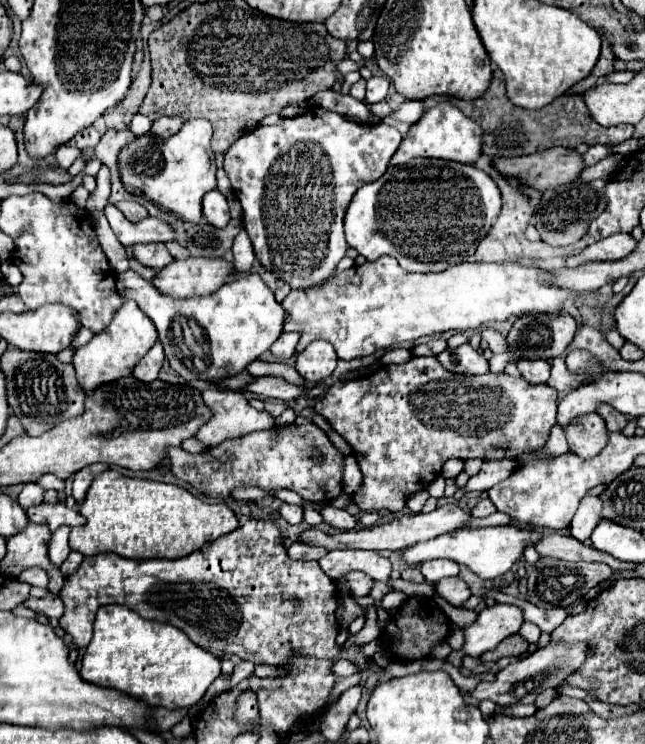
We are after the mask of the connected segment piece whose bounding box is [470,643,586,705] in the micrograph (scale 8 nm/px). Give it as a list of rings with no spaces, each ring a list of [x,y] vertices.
[[[548,643],[542,649],[536,649],[532,655],[528,655],[524,661],[510,663],[502,671],[494,675],[494,681],[480,681],[470,695],[476,699],[490,699],[496,705],[514,705],[514,703],[534,703],[536,695],[548,687],[556,687],[558,683],[564,683],[564,679],[574,673],[586,655],[586,645],[576,643],[576,645],[564,645],[564,643]]]

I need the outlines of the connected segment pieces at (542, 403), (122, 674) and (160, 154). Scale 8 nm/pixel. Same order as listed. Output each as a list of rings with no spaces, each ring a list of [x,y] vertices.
[[[412,357],[408,363],[400,363],[400,365],[384,365],[378,367],[378,371],[358,377],[358,379],[350,379],[350,381],[338,381],[334,383],[334,393],[322,397],[322,401],[316,401],[314,405],[316,413],[322,413],[322,417],[332,425],[332,429],[344,437],[348,441],[348,445],[354,451],[354,457],[360,465],[360,471],[364,475],[362,485],[354,491],[354,503],[360,507],[360,511],[378,511],[378,509],[388,509],[392,513],[398,513],[406,507],[406,501],[410,495],[424,491],[438,475],[440,469],[444,465],[446,459],[516,459],[520,453],[528,453],[528,451],[538,451],[544,447],[552,425],[556,423],[556,389],[552,389],[550,385],[530,385],[526,383],[522,377],[510,377],[506,373],[494,375],[494,373],[486,373],[486,375],[456,375],[446,371],[436,357]]]
[[[106,605],[94,621],[94,637],[82,657],[84,681],[118,689],[146,705],[194,707],[220,675],[220,659],[198,647],[178,627],[142,619],[122,605]]]
[[[190,119],[176,135],[164,141],[150,137],[150,133],[136,137],[118,157],[126,191],[152,201],[158,209],[174,213],[182,221],[198,223],[202,219],[202,197],[216,189],[216,163],[210,141],[212,125],[208,119]]]

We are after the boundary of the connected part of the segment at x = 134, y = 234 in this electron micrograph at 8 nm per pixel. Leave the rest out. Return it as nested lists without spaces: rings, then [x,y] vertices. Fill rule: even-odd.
[[[106,205],[106,219],[124,247],[132,247],[138,243],[168,243],[174,239],[174,231],[168,223],[156,217],[146,217],[138,223],[130,223],[114,205]]]

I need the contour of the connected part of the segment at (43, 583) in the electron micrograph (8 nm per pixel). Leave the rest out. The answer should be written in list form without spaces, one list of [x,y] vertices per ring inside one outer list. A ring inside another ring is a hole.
[[[28,569],[28,571],[26,571],[24,575],[20,575],[18,579],[26,581],[26,583],[30,583],[30,585],[34,585],[34,587],[48,587],[48,581],[50,581],[48,571],[44,571],[44,569]]]

